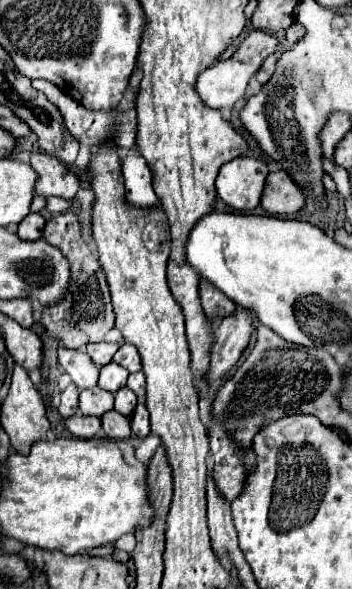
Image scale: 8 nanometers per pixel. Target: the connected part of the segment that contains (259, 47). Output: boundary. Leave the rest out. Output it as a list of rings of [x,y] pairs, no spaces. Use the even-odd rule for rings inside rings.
[[[261,29],[249,31],[249,35],[243,39],[243,45],[237,49],[237,53],[231,59],[219,61],[217,65],[209,67],[207,73],[201,73],[201,79],[197,79],[197,93],[213,109],[233,107],[233,103],[237,103],[239,99],[245,97],[247,85],[249,85],[251,77],[263,67],[263,61],[269,55],[277,53],[277,49],[279,49],[279,39],[275,35],[261,31]]]

